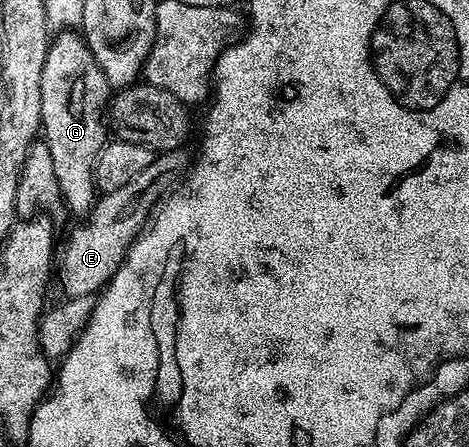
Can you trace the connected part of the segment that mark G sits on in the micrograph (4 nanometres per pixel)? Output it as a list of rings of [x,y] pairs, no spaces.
[[[59,31],[50,38],[44,66],[41,67],[40,89],[41,137],[49,147],[49,156],[53,158],[53,175],[57,175],[59,196],[66,208],[68,205],[73,212],[86,215],[91,212],[97,200],[95,161],[109,137],[109,129],[105,124],[105,110],[109,104],[109,86],[105,71],[101,71],[97,59],[93,59],[93,51],[89,51],[87,42],[78,32]]]

